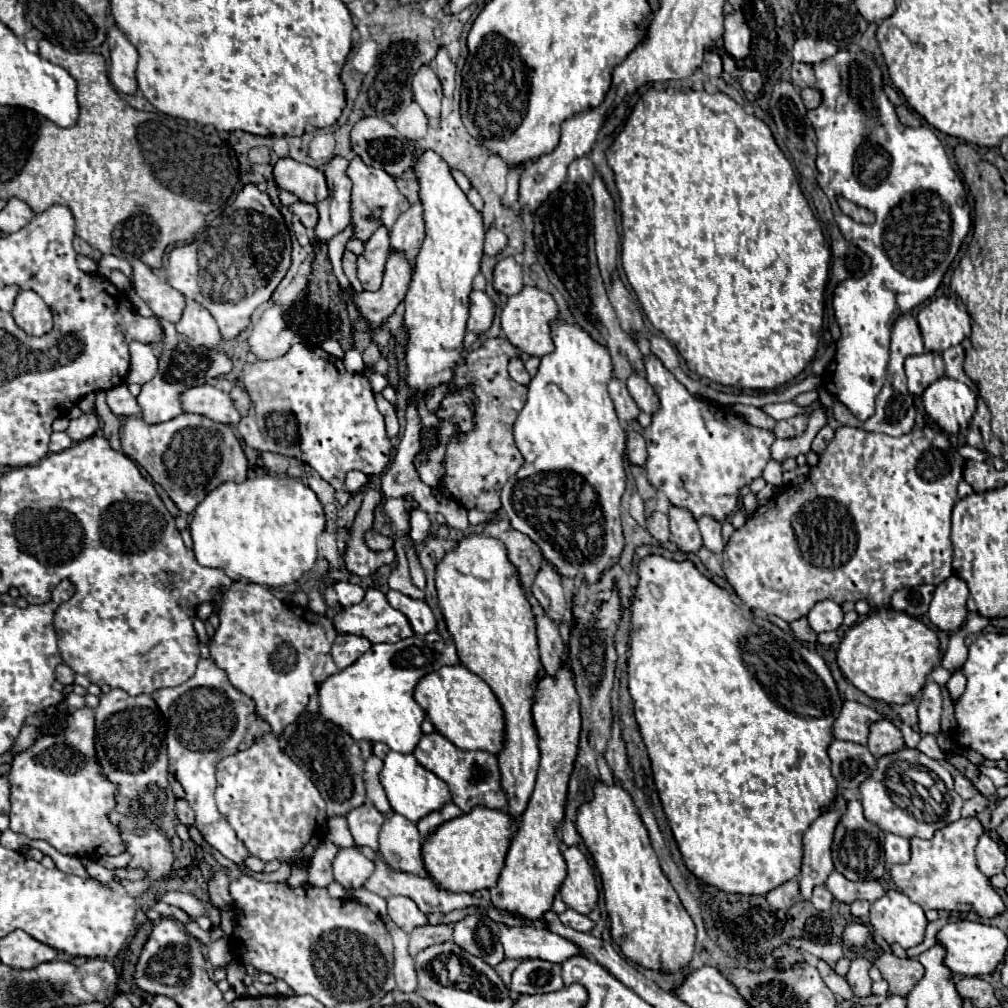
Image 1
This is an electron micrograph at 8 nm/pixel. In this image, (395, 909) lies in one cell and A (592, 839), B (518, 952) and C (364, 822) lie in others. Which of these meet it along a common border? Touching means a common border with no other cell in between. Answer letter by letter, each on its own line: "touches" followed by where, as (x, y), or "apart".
A: apart
B: apart
C: apart

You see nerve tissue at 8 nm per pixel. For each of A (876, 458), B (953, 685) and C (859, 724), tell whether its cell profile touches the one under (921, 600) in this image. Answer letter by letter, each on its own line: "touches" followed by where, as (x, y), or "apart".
A: touches (909, 587)
B: apart
C: apart

